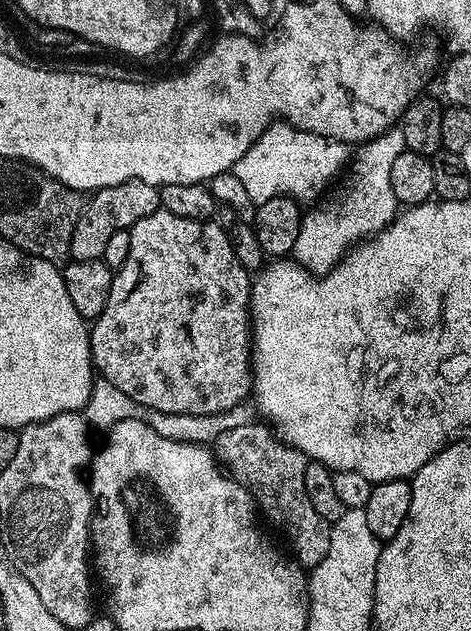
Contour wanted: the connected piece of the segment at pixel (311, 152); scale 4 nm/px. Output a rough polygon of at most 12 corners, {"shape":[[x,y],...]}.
{"shape":[[273,121],[234,170],[257,205],[312,205],[349,144]]}

